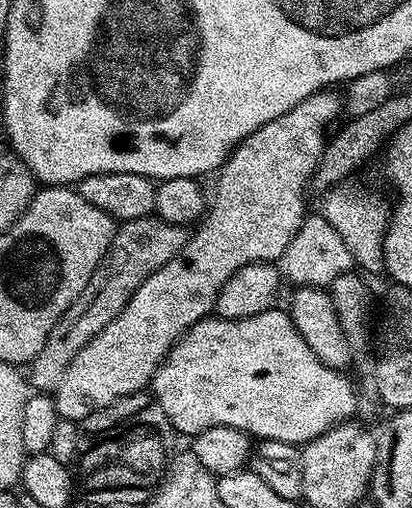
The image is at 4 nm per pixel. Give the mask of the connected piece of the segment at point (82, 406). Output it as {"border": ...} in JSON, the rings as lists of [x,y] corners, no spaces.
{"border":[[[325,90],[310,94],[310,98],[306,98],[302,102],[298,102],[298,106],[294,106],[286,114],[282,114],[278,118],[274,118],[274,122],[266,122],[266,126],[262,126],[258,130],[254,130],[254,134],[250,134],[245,140],[240,141],[235,148],[232,149],[231,156],[224,161],[219,169],[216,180],[216,197],[211,197],[210,203],[207,205],[206,211],[199,221],[198,227],[188,237],[186,246],[182,246],[182,250],[178,250],[178,254],[174,254],[174,258],[170,258],[170,262],[166,262],[166,266],[162,266],[162,270],[154,270],[154,274],[150,274],[150,278],[146,278],[146,282],[142,282],[142,286],[138,286],[138,290],[130,298],[130,302],[126,302],[126,306],[122,310],[122,314],[118,314],[118,318],[114,318],[114,322],[110,322],[110,326],[102,326],[102,330],[98,334],[94,334],[94,338],[90,338],[90,342],[86,342],[86,346],[82,346],[82,350],[78,350],[78,355],[74,357],[74,362],[70,362],[66,374],[62,378],[62,382],[58,382],[54,393],[56,409],[61,420],[75,420],[83,422],[87,416],[94,414],[98,410],[102,410],[106,406],[110,406],[116,400],[121,400],[123,396],[132,396],[136,392],[145,391],[152,383],[152,376],[158,370],[158,366],[163,362],[168,352],[175,344],[180,341],[180,337],[184,335],[188,329],[193,328],[195,324],[205,319],[215,309],[216,299],[222,290],[222,286],[226,286],[226,281],[230,279],[230,274],[234,274],[234,270],[238,270],[247,264],[262,264],[265,262],[276,262],[281,259],[283,252],[289,246],[291,240],[298,233],[299,227],[302,226],[306,217],[304,210],[304,191],[309,191],[312,183],[312,176],[315,174],[316,168],[319,166],[319,160],[322,158],[324,146],[326,143],[326,133],[324,128],[328,128],[336,120],[336,115],[342,112],[342,96],[336,93],[336,90]]]}

